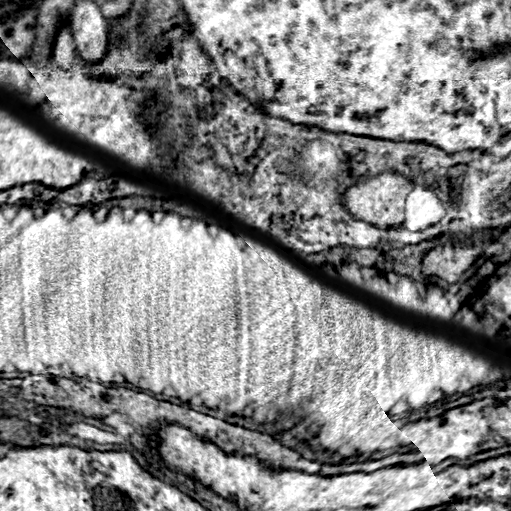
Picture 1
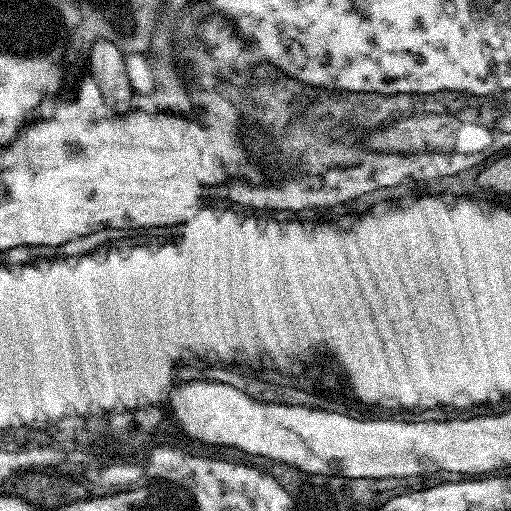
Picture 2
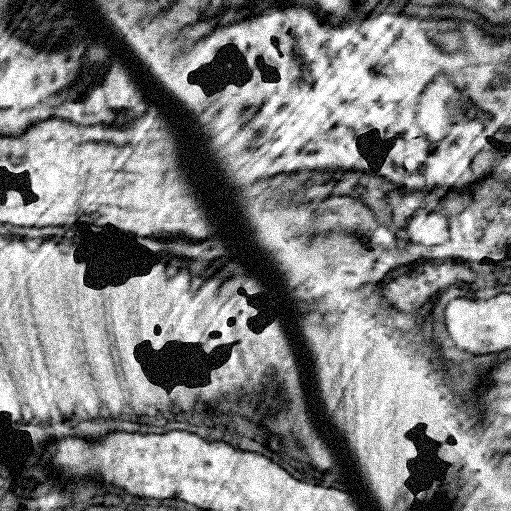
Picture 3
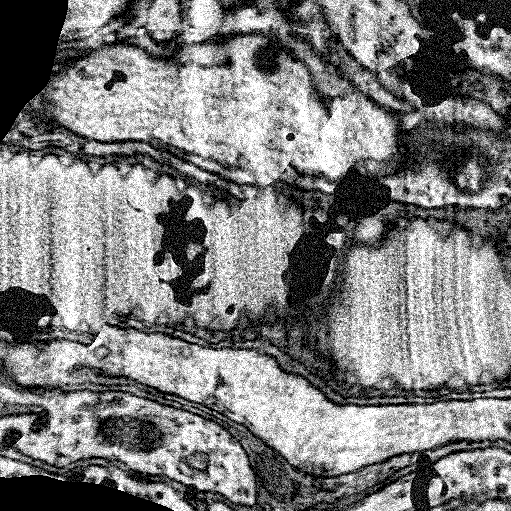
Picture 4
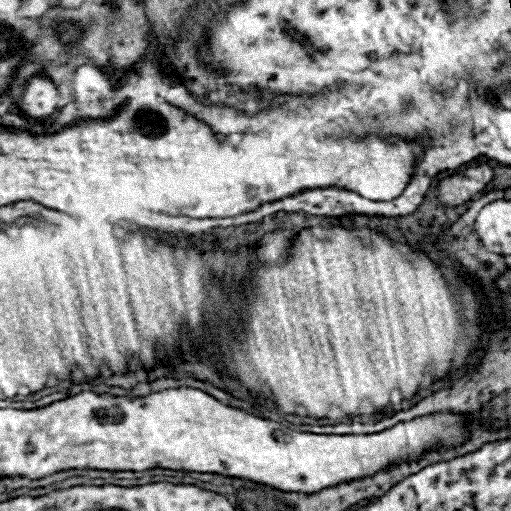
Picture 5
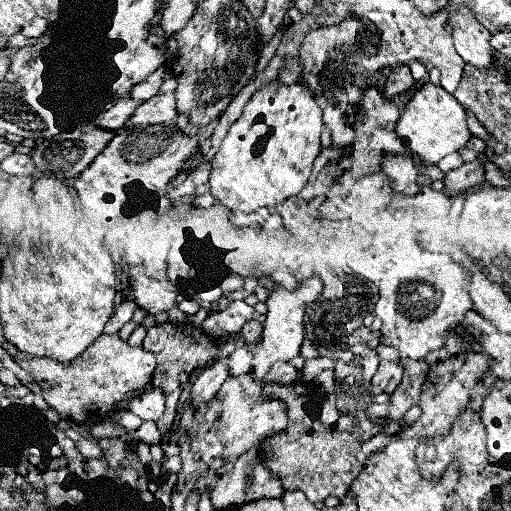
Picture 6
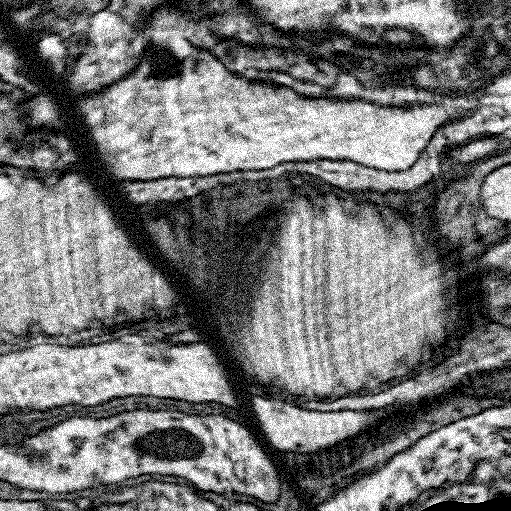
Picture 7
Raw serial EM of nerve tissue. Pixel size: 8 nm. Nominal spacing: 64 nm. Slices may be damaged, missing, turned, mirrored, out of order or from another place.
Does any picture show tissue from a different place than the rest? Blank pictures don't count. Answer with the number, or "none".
6

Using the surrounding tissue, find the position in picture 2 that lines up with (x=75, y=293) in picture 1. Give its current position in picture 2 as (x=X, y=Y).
(x=91, y=330)

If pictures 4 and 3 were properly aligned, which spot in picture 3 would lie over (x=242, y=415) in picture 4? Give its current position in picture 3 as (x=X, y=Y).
(x=210, y=498)

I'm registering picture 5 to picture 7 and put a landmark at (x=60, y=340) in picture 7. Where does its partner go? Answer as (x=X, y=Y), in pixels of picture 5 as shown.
(x=16, y=401)

